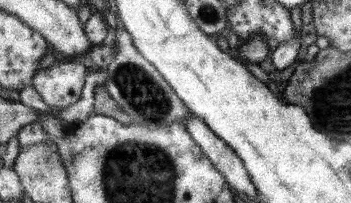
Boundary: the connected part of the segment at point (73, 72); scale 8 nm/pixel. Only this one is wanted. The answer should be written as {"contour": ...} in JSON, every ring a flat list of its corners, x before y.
{"contour":[[56,62,51,67,39,68,31,78,35,91,55,111,79,101,89,73,77,62]]}

